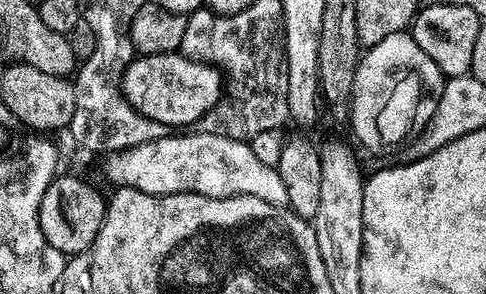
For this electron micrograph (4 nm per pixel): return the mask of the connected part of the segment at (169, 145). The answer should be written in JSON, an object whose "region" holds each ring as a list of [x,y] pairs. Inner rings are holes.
{"region":[[[182,131],[179,137],[159,135],[154,141],[109,154],[105,161],[106,177],[111,186],[144,191],[148,195],[252,195],[256,199],[264,199],[264,203],[288,206],[288,194],[284,192],[284,183],[277,168],[260,163],[249,143],[222,131],[194,132],[198,131]]]}

